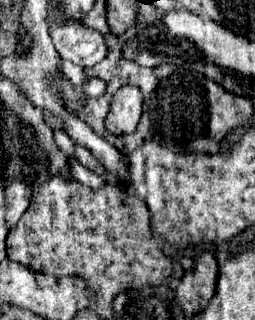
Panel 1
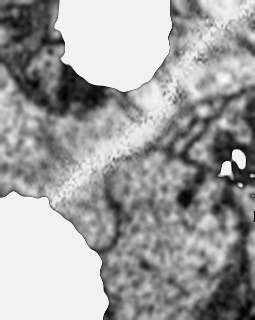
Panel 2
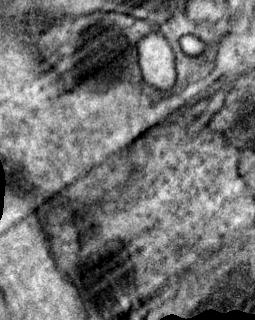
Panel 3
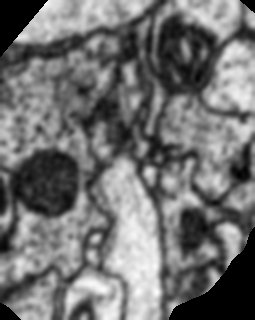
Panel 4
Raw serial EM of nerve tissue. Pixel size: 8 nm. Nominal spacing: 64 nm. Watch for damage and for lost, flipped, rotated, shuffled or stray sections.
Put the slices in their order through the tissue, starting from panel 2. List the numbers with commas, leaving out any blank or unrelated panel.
2, 3, 1, 4

